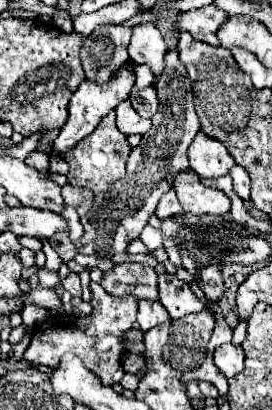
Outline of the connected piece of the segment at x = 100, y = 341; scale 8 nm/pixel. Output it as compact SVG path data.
M92 282L92 314L84 318L50 316L44 324L34 328L30 346L24 352L24 360L30 362L32 366L56 366L56 362L64 352L72 352L106 386L112 386L120 382L124 374L120 362L124 348L120 338L124 336L124 332L130 330L130 326L134 326L136 310L138 310L138 302L134 298L112 298L108 292L104 292L100 284Z

